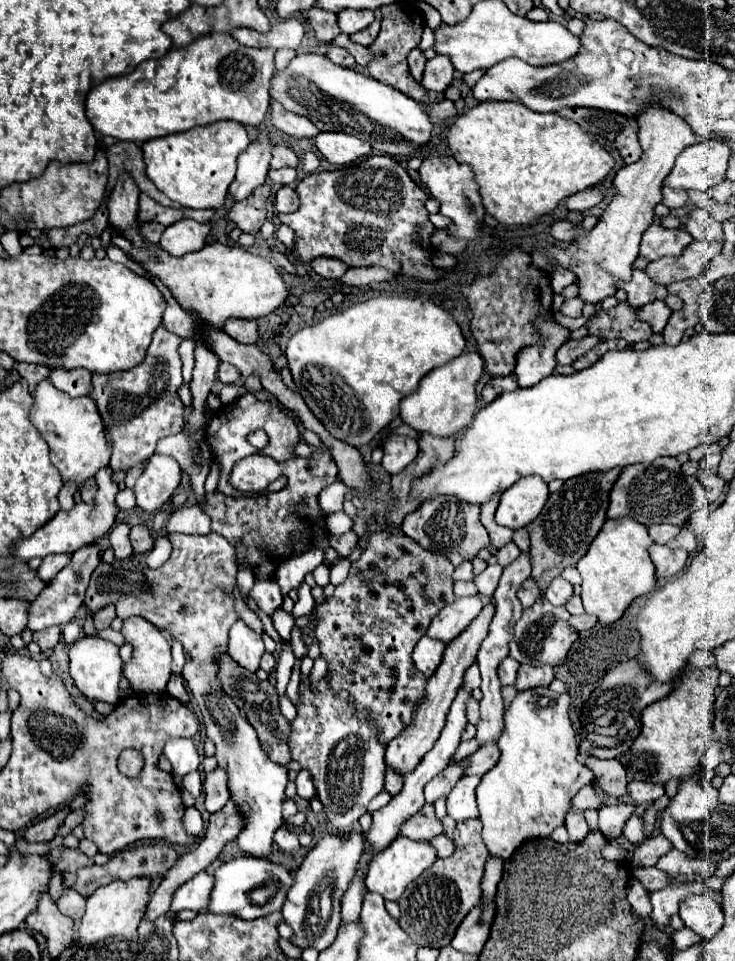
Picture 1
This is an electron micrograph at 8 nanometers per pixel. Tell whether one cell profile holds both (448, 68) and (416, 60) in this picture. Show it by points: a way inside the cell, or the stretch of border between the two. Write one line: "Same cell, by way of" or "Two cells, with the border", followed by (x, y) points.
Two cells, with the border (421, 82), (425, 71), (426, 63), (429, 60)

